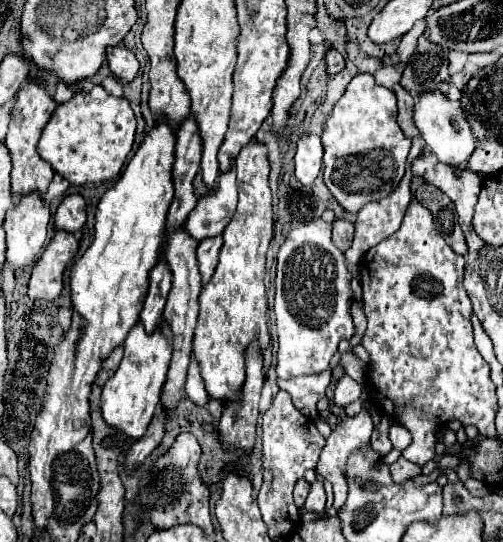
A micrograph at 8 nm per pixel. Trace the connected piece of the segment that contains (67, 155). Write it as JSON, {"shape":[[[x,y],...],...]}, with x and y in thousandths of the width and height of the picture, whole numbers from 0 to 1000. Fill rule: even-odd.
{"shape":[[[201,157],[181,168],[153,168],[145,183],[121,190],[97,231],[78,256],[78,286],[93,297],[125,330],[145,341],[197,338],[229,330],[264,271],[268,260],[268,212],[252,183],[221,179]]]}

